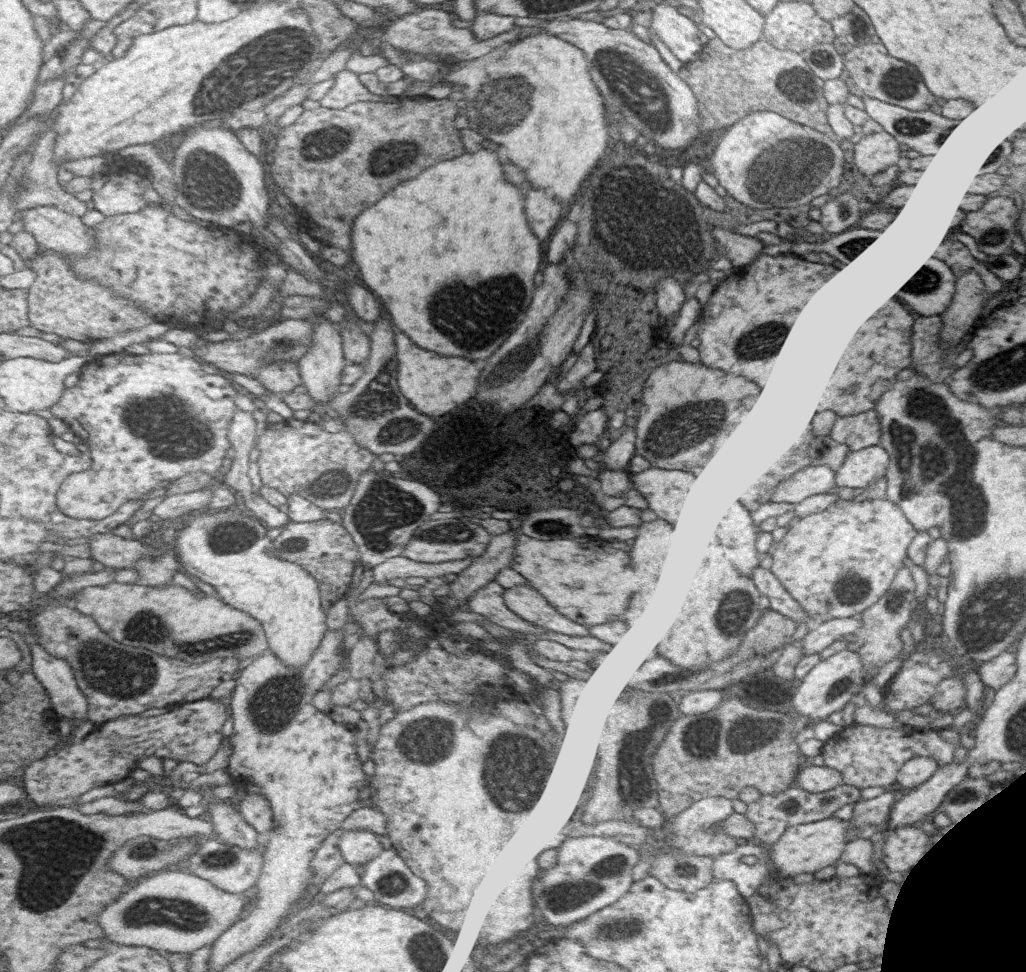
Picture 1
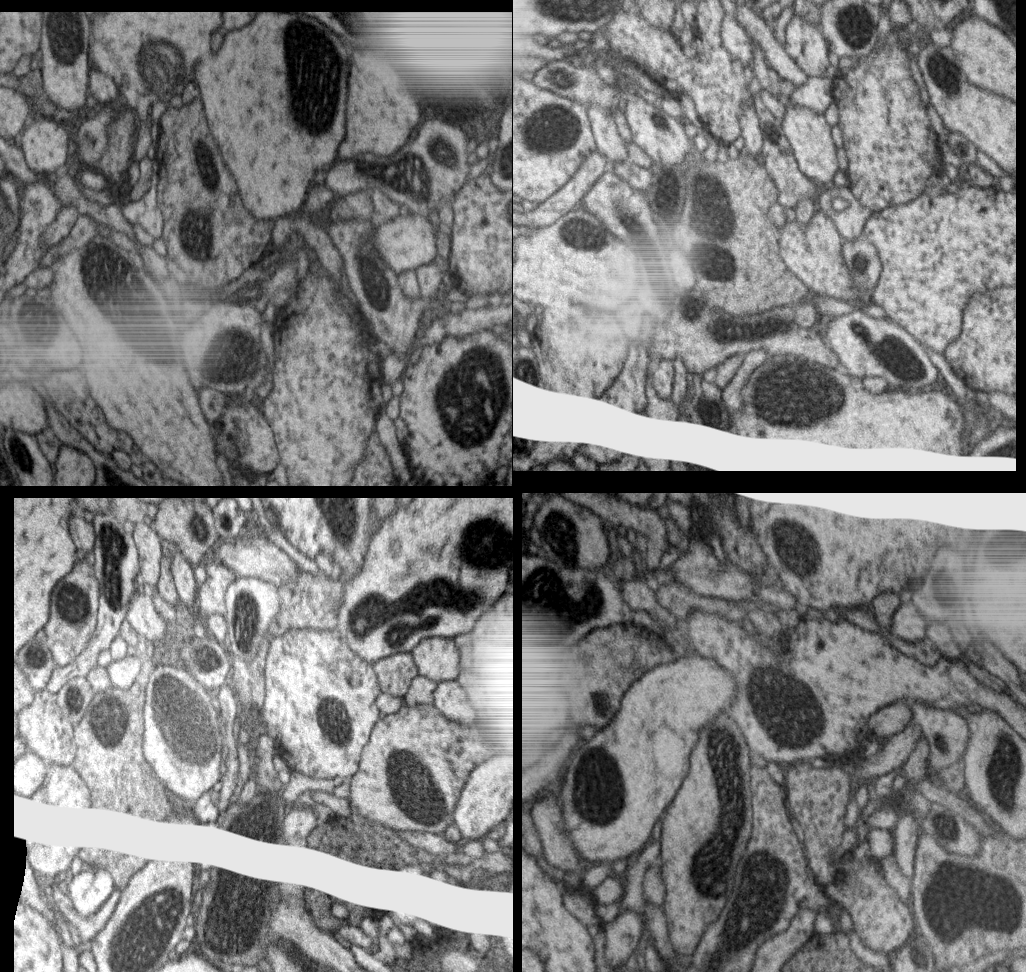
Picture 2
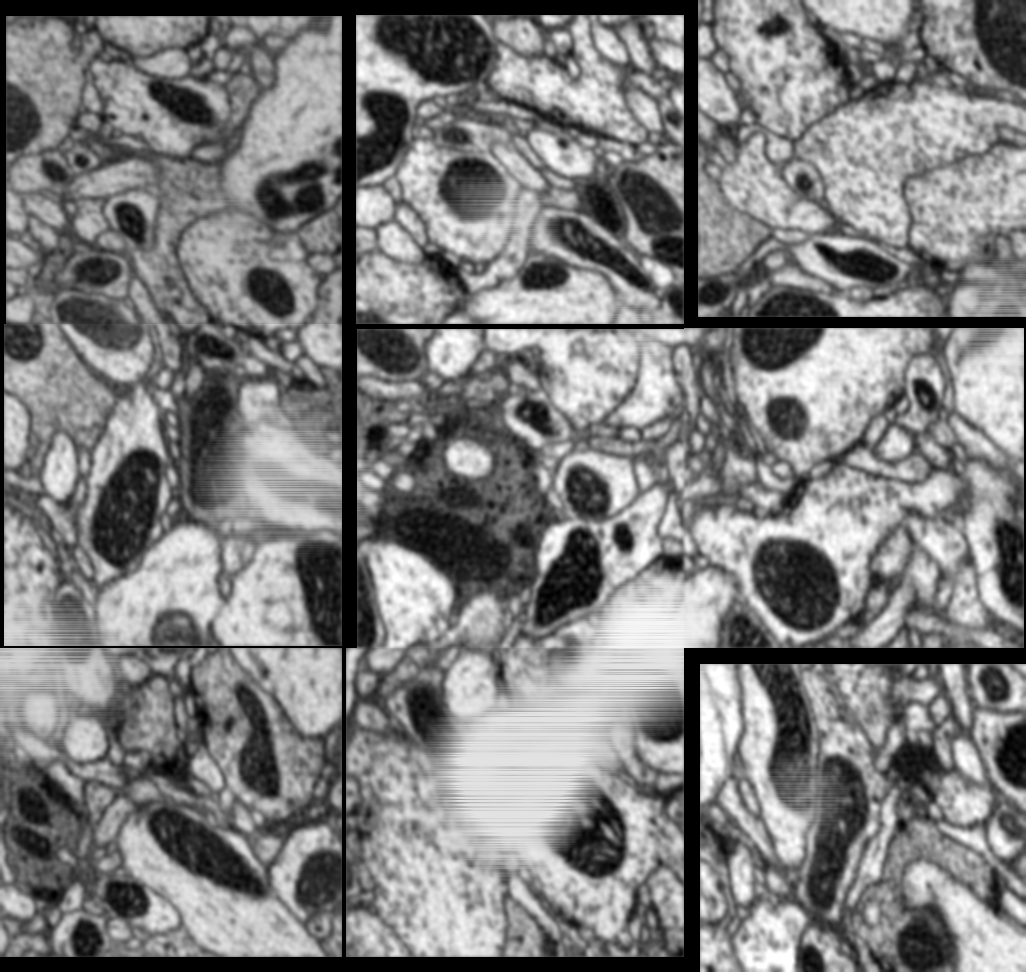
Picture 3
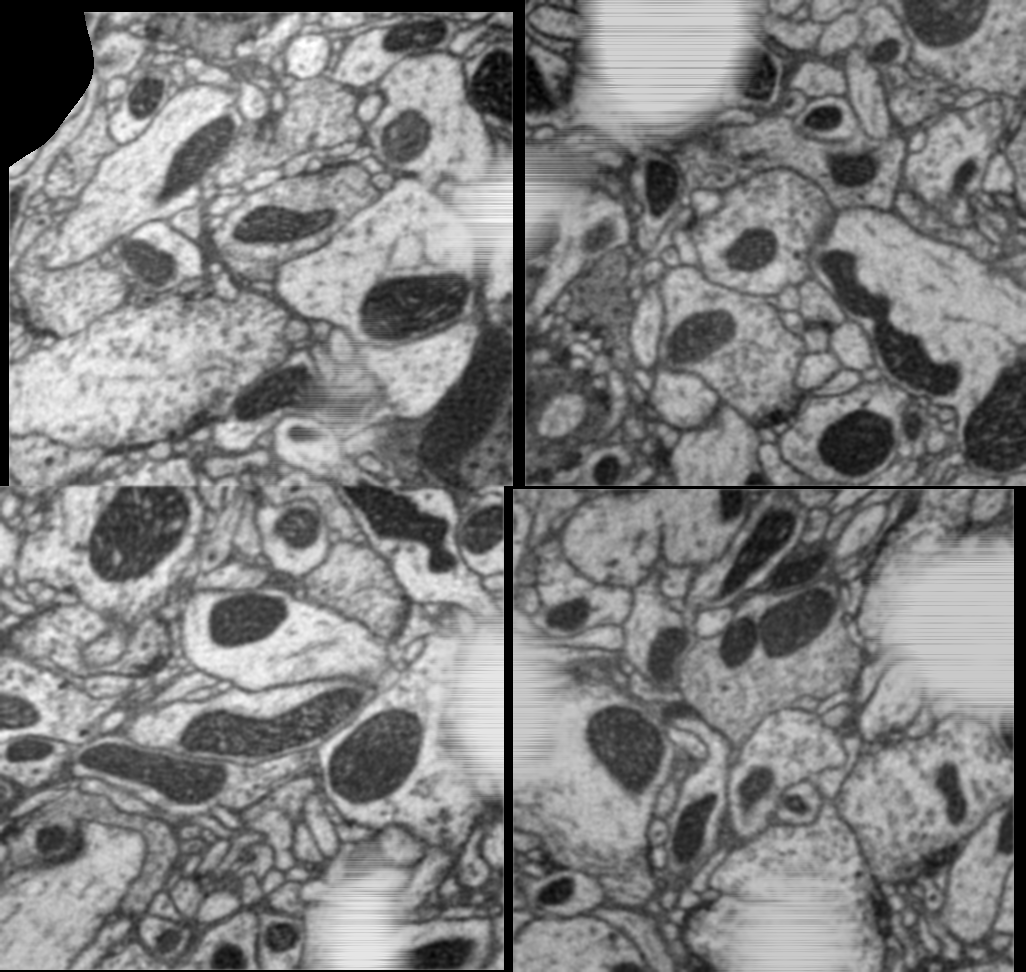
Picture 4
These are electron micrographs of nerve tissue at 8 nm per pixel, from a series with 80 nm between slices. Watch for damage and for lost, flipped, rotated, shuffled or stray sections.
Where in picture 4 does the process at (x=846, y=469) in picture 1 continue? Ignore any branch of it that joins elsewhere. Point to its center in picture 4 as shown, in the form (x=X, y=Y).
(x=848, y=344)

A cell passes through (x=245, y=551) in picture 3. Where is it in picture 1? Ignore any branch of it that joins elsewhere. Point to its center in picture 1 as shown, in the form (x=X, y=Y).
(x=543, y=216)

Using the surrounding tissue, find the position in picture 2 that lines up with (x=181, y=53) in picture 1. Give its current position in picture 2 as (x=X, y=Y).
(x=121, y=385)

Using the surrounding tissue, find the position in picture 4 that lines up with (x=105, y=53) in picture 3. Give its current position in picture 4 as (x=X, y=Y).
(x=1008, y=119)

